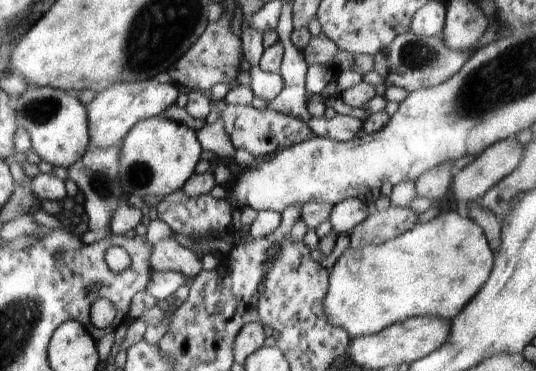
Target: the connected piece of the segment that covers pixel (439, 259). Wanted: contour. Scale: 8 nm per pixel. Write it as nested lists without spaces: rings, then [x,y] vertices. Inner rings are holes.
[[[439,212],[432,220],[425,224],[418,223],[414,228],[411,228],[410,231],[406,231],[403,235],[397,236],[395,239],[389,240],[384,244],[364,245],[357,249],[348,247],[329,271],[328,290],[326,298],[324,299],[324,310],[327,317],[336,326],[344,329],[352,339],[355,336],[364,334],[376,334],[376,332],[382,331],[382,328],[390,327],[390,324],[394,324],[394,322],[402,322],[412,317],[431,316],[454,319],[455,316],[458,316],[459,312],[471,302],[474,296],[480,292],[484,284],[486,284],[495,266],[495,255],[495,252],[490,247],[490,242],[486,239],[486,233],[476,221],[465,216],[462,212]]]

